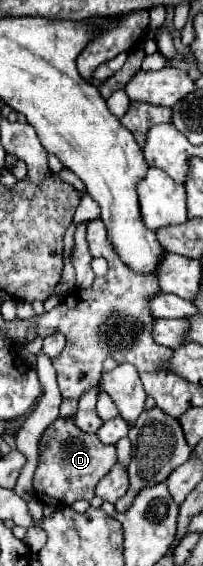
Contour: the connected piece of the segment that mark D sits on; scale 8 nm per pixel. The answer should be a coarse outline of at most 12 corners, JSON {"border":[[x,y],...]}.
{"border":[[57,418],[39,438],[41,504],[95,496],[115,446]]}

